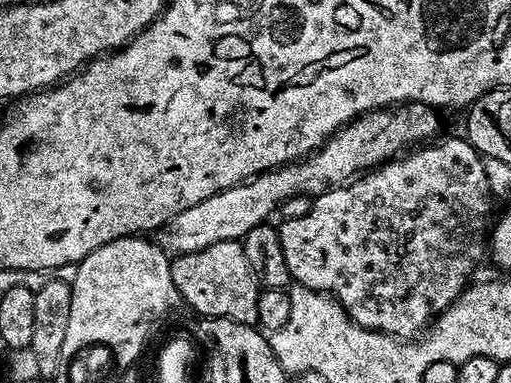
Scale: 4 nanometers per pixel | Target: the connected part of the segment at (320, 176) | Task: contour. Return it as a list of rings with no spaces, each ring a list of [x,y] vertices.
[[[423,102],[396,104],[390,108],[376,108],[343,123],[317,150],[293,162],[284,162],[272,170],[252,174],[235,186],[219,190],[213,196],[185,208],[157,231],[159,247],[168,255],[196,254],[209,244],[242,240],[257,224],[268,221],[283,202],[298,194],[318,196],[332,186],[346,184],[356,176],[390,162],[408,148],[418,147],[440,133],[440,111]]]

